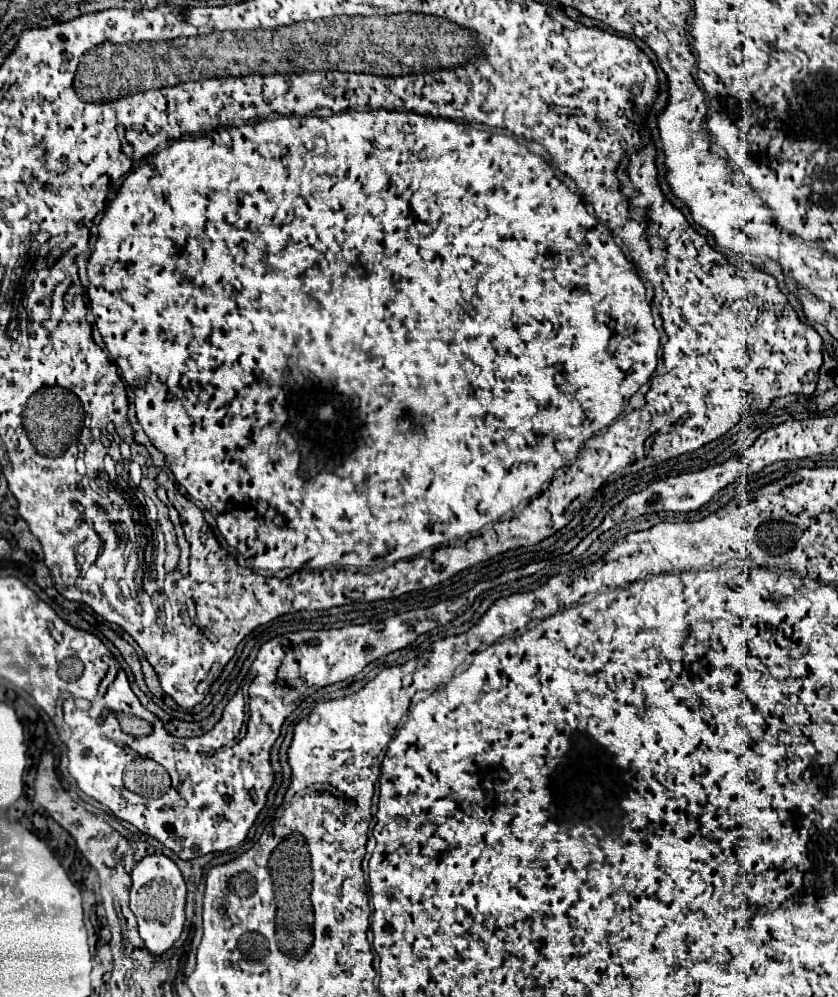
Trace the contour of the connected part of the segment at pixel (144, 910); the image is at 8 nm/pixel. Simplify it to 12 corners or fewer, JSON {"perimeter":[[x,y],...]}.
{"perimeter":[[151,854],[131,872],[131,910],[161,958],[185,924],[185,880]]}

